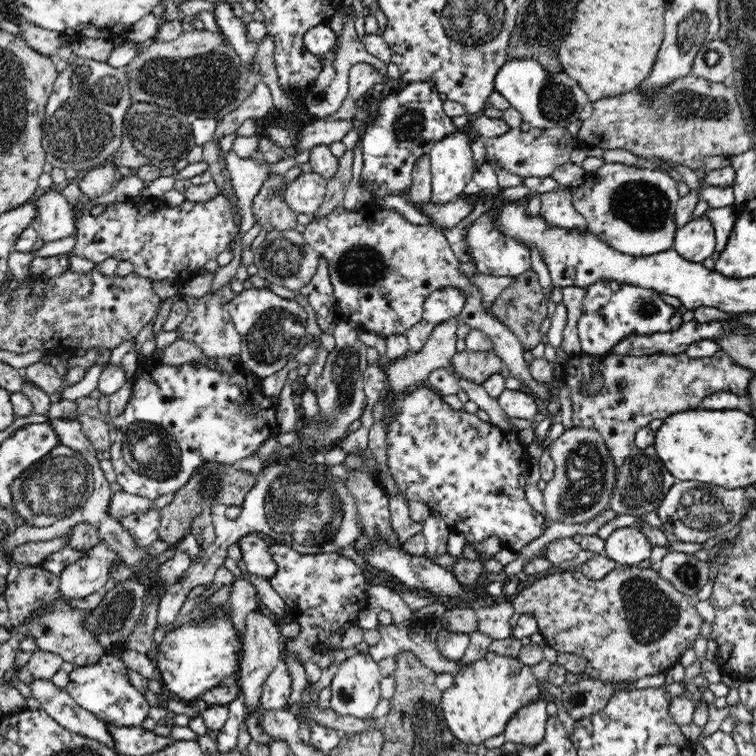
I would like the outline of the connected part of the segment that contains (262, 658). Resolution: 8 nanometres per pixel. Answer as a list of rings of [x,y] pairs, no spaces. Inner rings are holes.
[[[252,612],[247,615],[245,621],[245,634],[243,637],[242,658],[240,663],[242,672],[240,675],[240,687],[246,699],[247,712],[258,706],[260,694],[268,676],[274,671],[278,661],[282,660],[283,649],[280,643],[280,632],[276,627],[278,621],[267,614]]]

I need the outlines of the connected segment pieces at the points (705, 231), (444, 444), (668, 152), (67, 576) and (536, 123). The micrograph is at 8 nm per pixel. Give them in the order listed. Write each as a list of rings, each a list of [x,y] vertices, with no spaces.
[[[705,217],[693,218],[676,229],[672,246],[686,260],[702,263],[715,251],[716,233],[712,223]]]
[[[418,386],[408,393],[404,393],[399,401],[395,404],[395,419],[387,426],[387,435],[385,441],[387,443],[387,462],[390,474],[394,480],[398,483],[398,488],[410,498],[410,500],[418,500],[418,502],[424,502],[427,506],[431,506],[434,510],[439,512],[439,516],[444,519],[444,522],[448,524],[451,530],[464,534],[466,541],[471,545],[476,546],[480,542],[484,542],[486,538],[492,536],[498,537],[500,541],[504,543],[504,546],[509,547],[514,552],[518,552],[527,543],[532,542],[535,538],[543,535],[544,518],[532,509],[532,506],[526,501],[526,494],[524,488],[526,488],[526,478],[532,467],[532,461],[527,453],[526,444],[518,436],[518,432],[502,430],[500,427],[492,424],[491,421],[484,421],[476,417],[476,413],[470,413],[464,410],[452,409],[448,404],[444,403],[433,389],[425,386]]]
[[[688,74],[674,80],[670,85],[657,89],[656,93],[646,93],[640,88],[631,92],[599,99],[593,104],[592,116],[582,122],[575,138],[578,146],[614,150],[622,148],[636,156],[658,158],[674,162],[676,165],[698,171],[707,156],[732,157],[742,154],[752,146],[751,134],[746,130],[746,121],[740,104],[736,102],[736,90],[728,80],[712,83],[704,78]]]
[[[100,538],[99,542],[86,551],[86,555],[83,555],[78,561],[66,566],[62,574],[59,577],[59,588],[61,594],[68,599],[80,599],[89,595],[97,593],[103,593],[108,580],[110,580],[110,574],[114,568],[122,566],[122,559],[116,555],[114,550],[110,549],[106,542]]]
[[[508,58],[495,76],[494,91],[520,112],[523,122],[533,128],[565,128],[579,120],[579,113],[589,102],[583,89],[563,71],[550,73],[535,59]]]

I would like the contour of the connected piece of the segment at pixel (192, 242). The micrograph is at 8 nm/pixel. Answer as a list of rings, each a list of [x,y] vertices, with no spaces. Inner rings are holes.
[[[223,195],[216,196],[204,203],[194,203],[188,200],[168,208],[154,204],[128,204],[128,202],[115,202],[97,217],[88,214],[74,214],[74,224],[77,228],[73,252],[52,257],[34,257],[30,262],[30,272],[34,276],[58,276],[69,268],[68,257],[73,253],[92,262],[102,262],[108,256],[116,256],[118,260],[130,260],[134,264],[133,271],[138,276],[150,280],[170,280],[174,284],[181,284],[196,276],[198,270],[203,268],[208,260],[215,259],[220,252],[228,248],[228,244],[238,232],[238,225],[234,220],[233,206]]]

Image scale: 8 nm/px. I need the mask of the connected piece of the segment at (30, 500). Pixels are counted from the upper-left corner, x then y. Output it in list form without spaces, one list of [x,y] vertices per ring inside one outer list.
[[[60,443],[12,480],[12,508],[26,525],[38,528],[52,526],[57,520],[64,520],[82,508],[92,492],[95,474],[96,469],[80,453]]]

